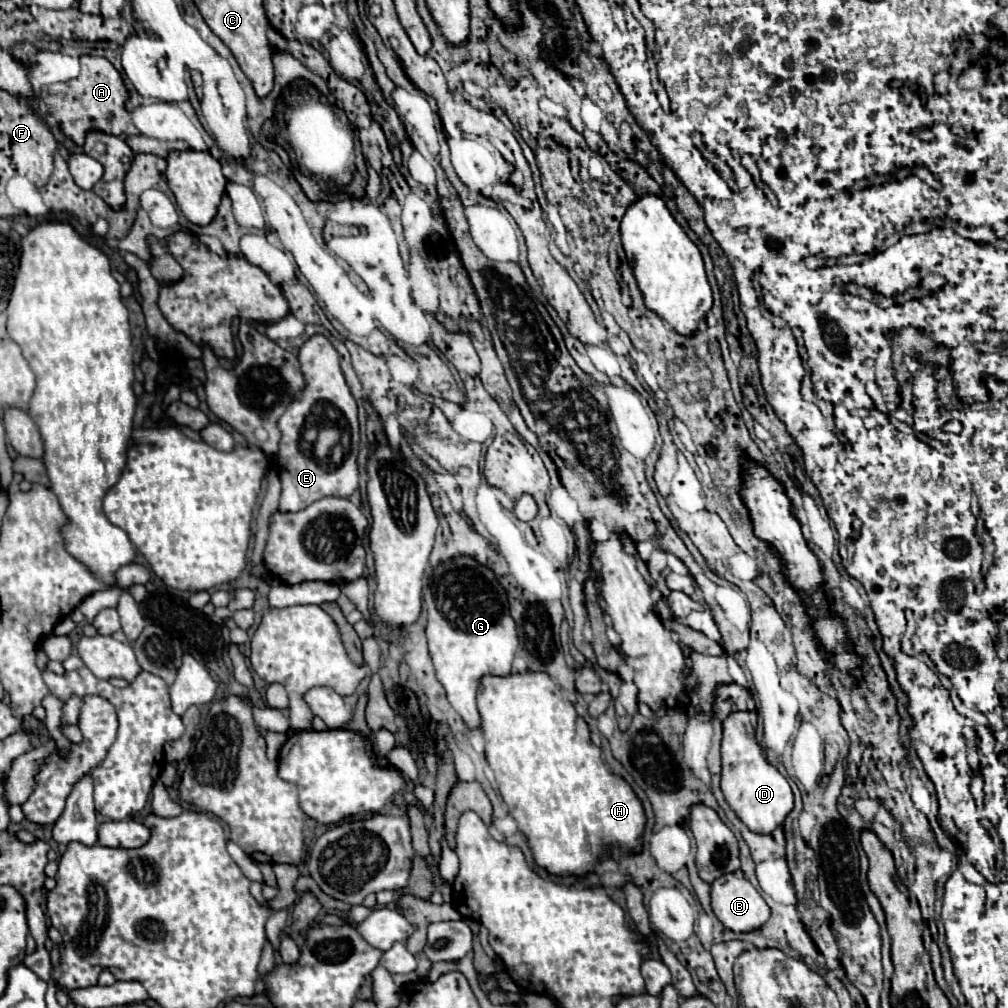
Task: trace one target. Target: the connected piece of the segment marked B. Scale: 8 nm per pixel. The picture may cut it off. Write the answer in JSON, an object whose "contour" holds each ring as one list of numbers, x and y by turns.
{"contour":[[724,874,712,884,712,910,732,932,754,932,770,918,770,908,742,874]]}

